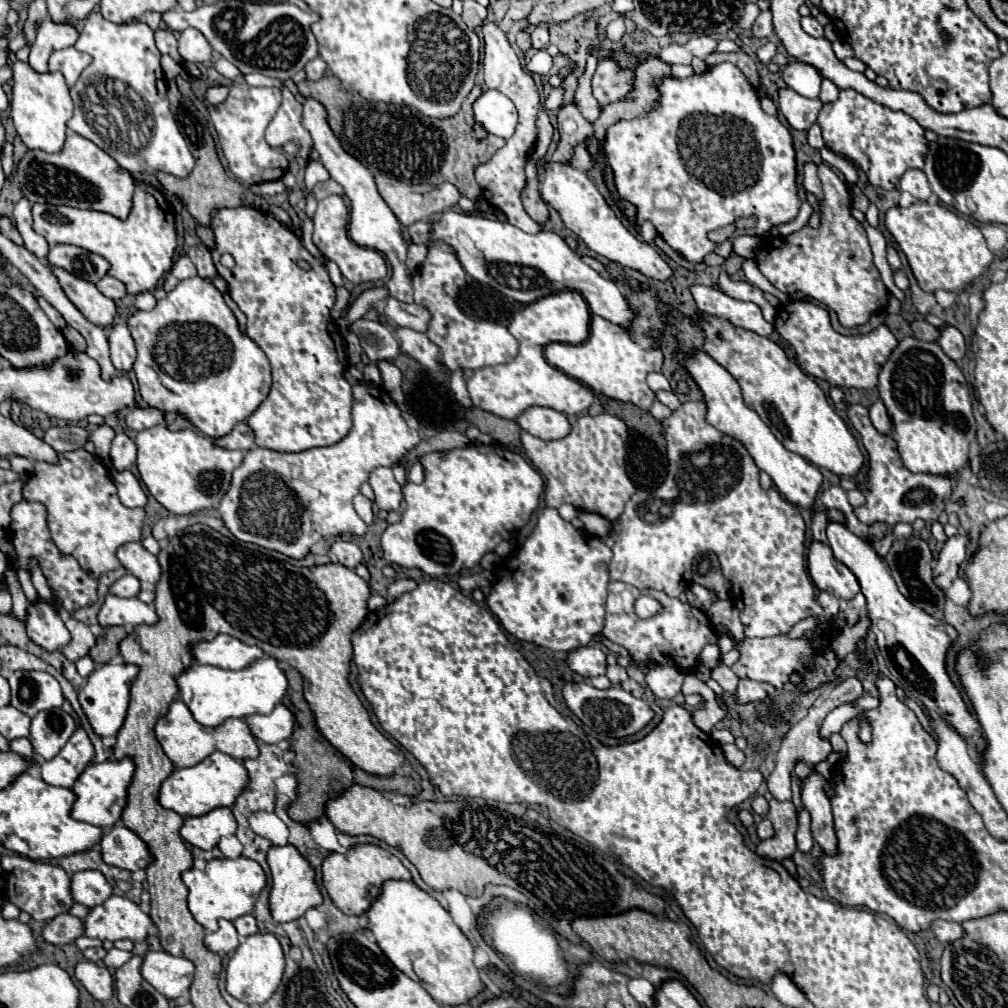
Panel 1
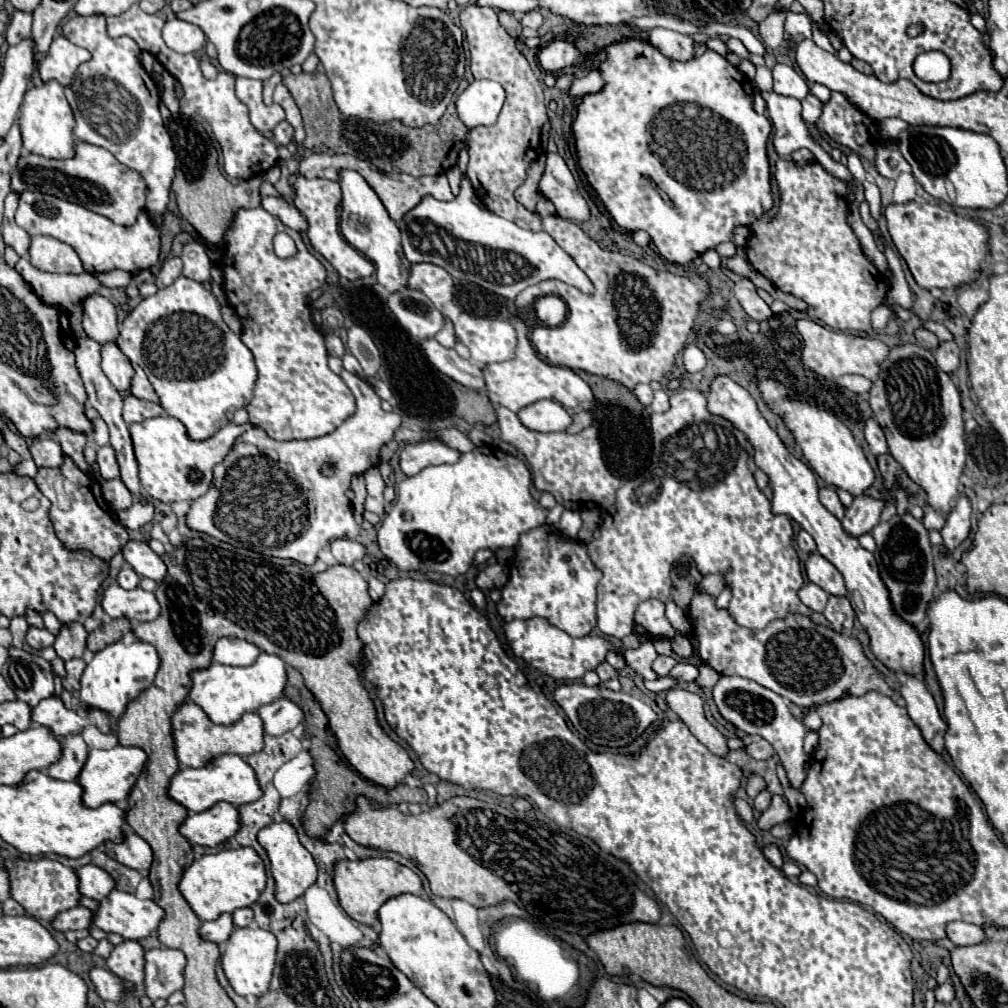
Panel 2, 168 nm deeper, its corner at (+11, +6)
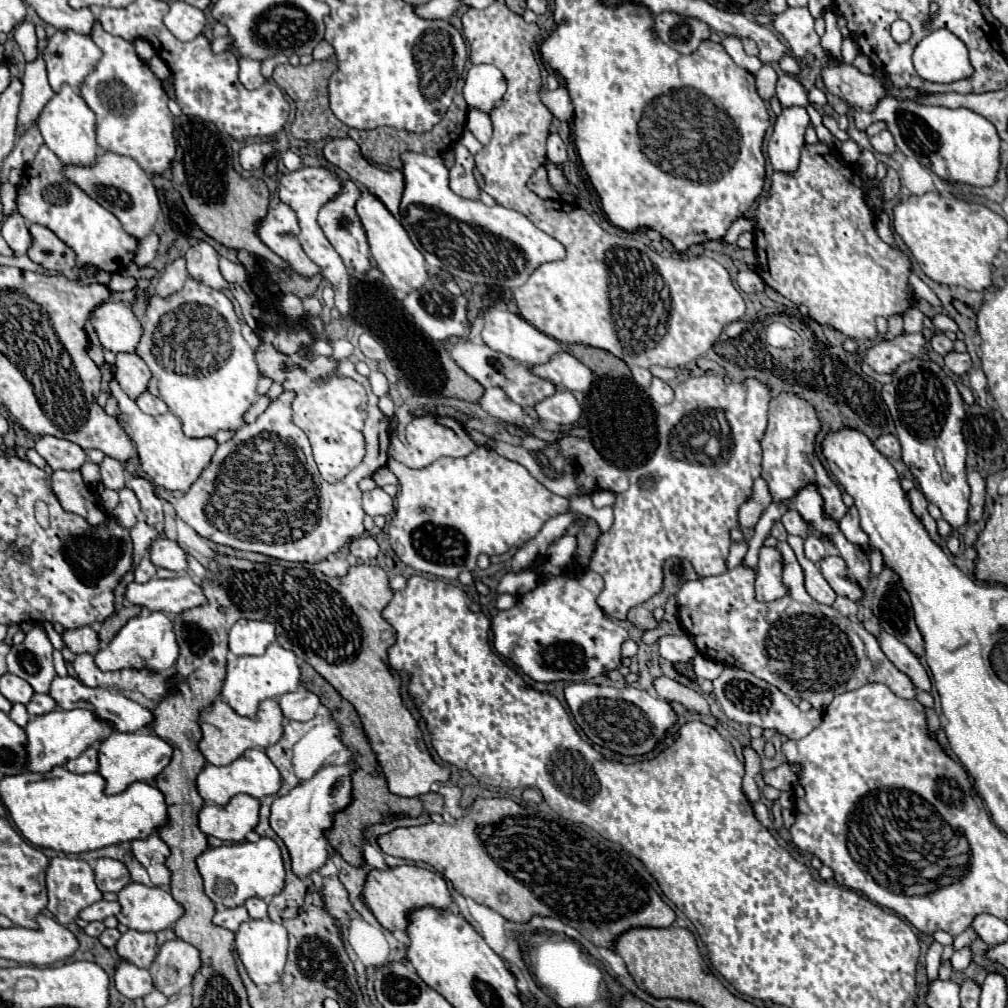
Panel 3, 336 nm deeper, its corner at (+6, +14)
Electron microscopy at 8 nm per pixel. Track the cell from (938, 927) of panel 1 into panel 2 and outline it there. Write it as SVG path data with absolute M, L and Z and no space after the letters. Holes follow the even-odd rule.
M950 922L946 926L946 938L950 938L956 946L972 946L984 940L984 930L968 922Z

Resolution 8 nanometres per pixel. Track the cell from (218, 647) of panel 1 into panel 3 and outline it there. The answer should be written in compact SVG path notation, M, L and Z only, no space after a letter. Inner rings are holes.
M237 620L229 632L229 650L237 656L265 654L265 648L275 640L275 626L261 620Z

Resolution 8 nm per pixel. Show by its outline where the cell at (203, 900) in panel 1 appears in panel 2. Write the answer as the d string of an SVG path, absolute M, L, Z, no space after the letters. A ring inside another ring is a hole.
M252 848L222 850L194 860L180 878L178 890L200 920L216 920L222 912L252 906L266 886L266 870Z

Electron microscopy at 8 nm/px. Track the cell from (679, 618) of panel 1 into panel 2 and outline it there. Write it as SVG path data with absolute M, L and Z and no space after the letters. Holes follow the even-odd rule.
M654 598L640 602L634 614L634 624L642 626L652 638L674 638L678 634L664 614L664 602Z

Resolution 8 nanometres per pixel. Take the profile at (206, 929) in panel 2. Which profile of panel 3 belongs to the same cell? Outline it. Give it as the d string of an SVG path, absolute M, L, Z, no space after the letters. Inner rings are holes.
M237 906L237 908L227 908L227 910L219 910L213 918L213 922L217 926L223 926L231 932L237 932L239 930L239 924L241 922L247 922L249 920L249 914L245 910L245 906Z

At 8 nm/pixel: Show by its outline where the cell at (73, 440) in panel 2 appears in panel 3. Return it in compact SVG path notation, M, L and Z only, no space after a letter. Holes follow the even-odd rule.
M85 462L83 468L81 468L81 476L83 476L83 482L87 486L97 484L99 482L99 466L95 466L93 462Z

